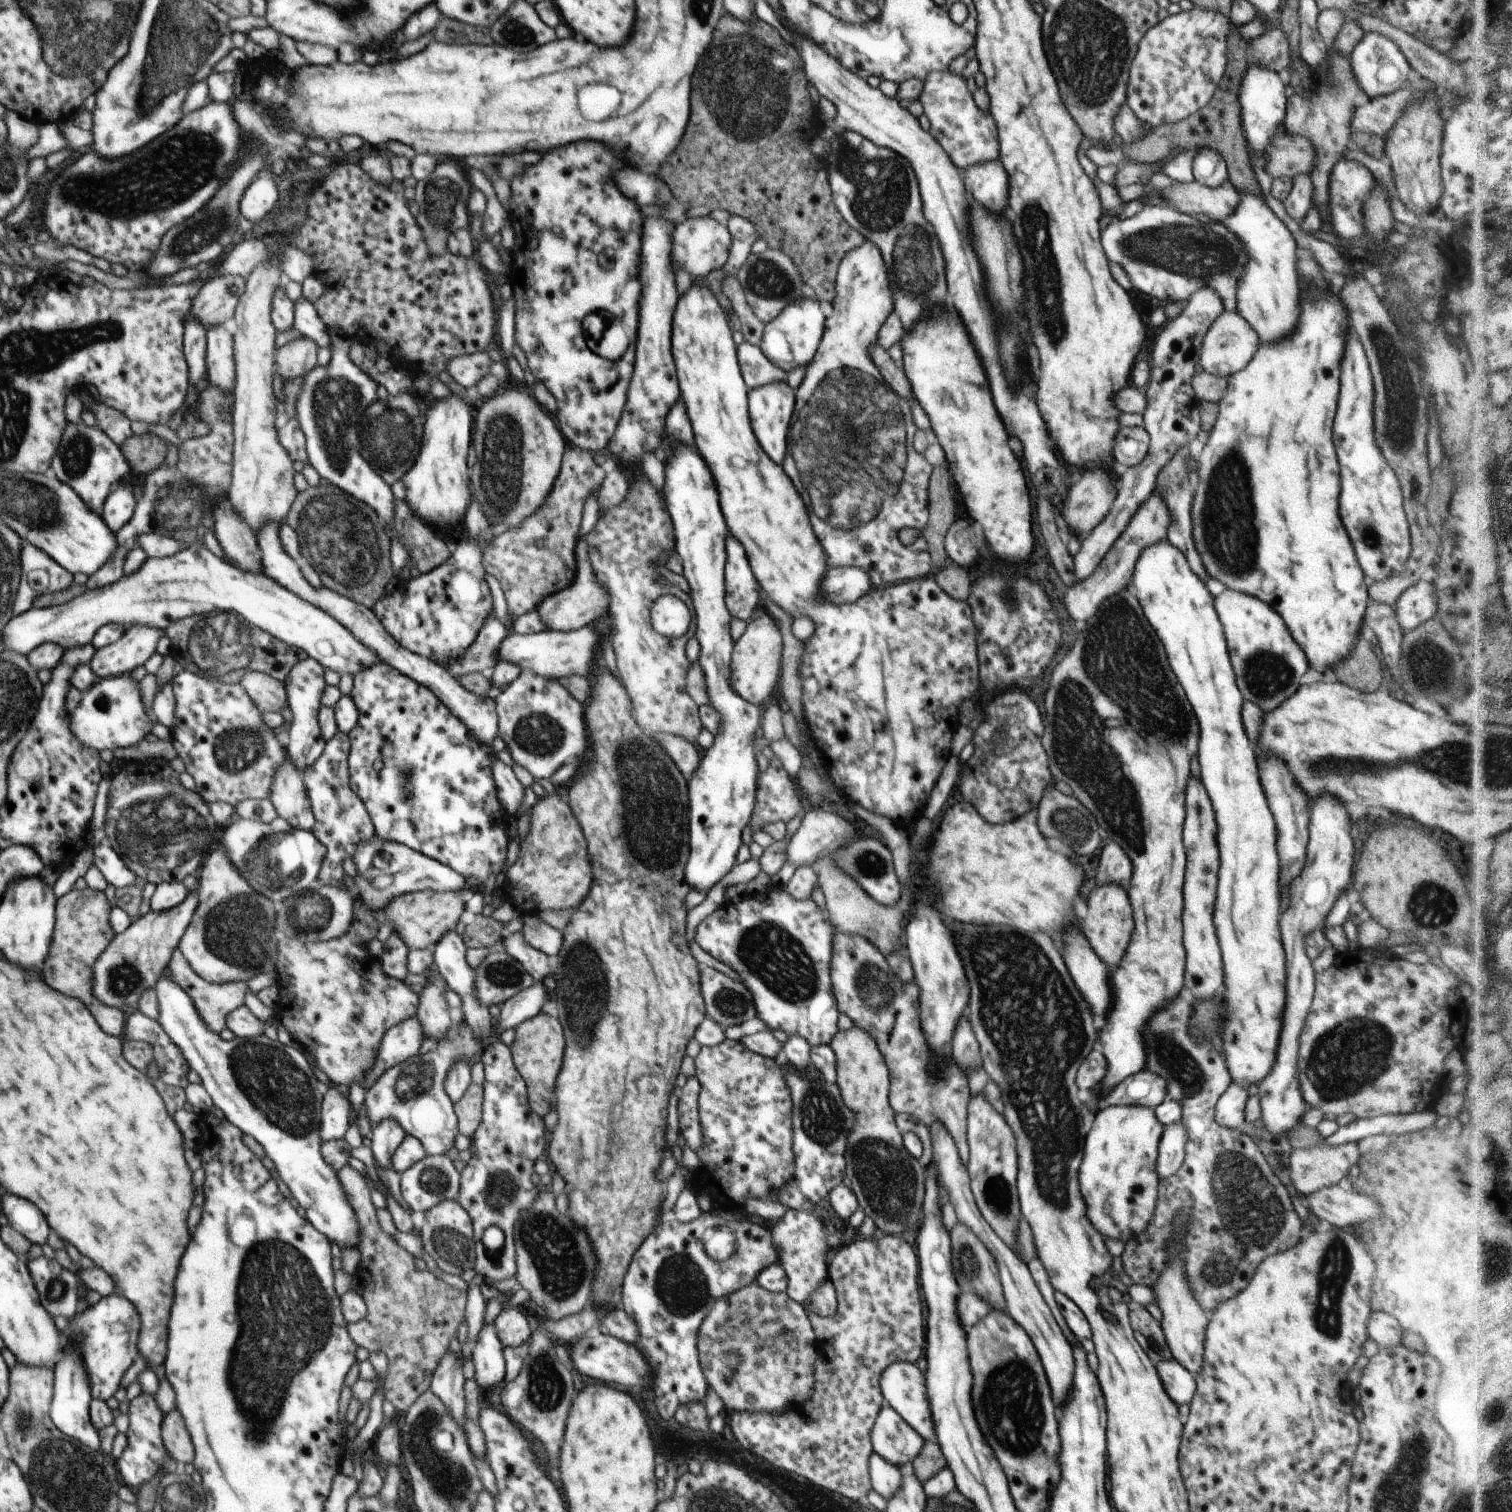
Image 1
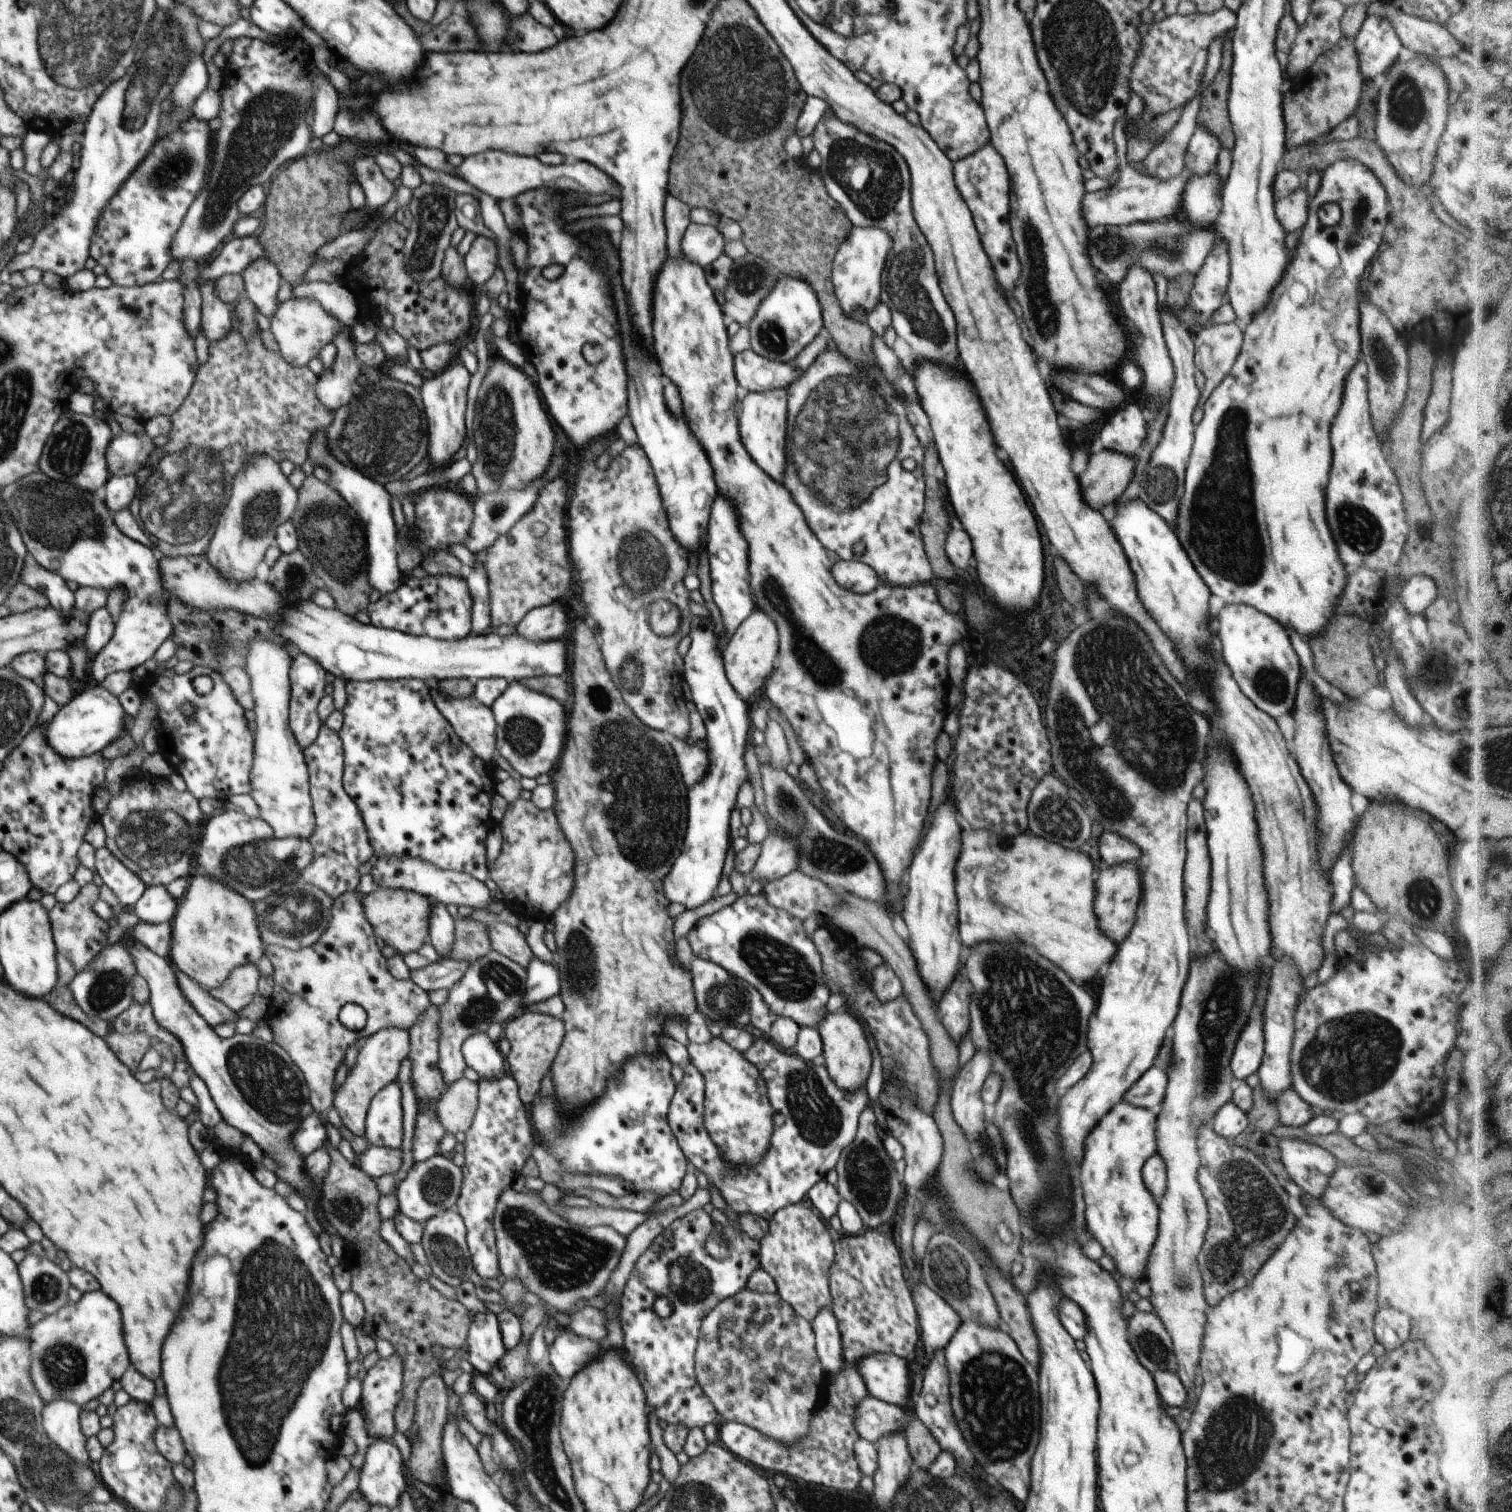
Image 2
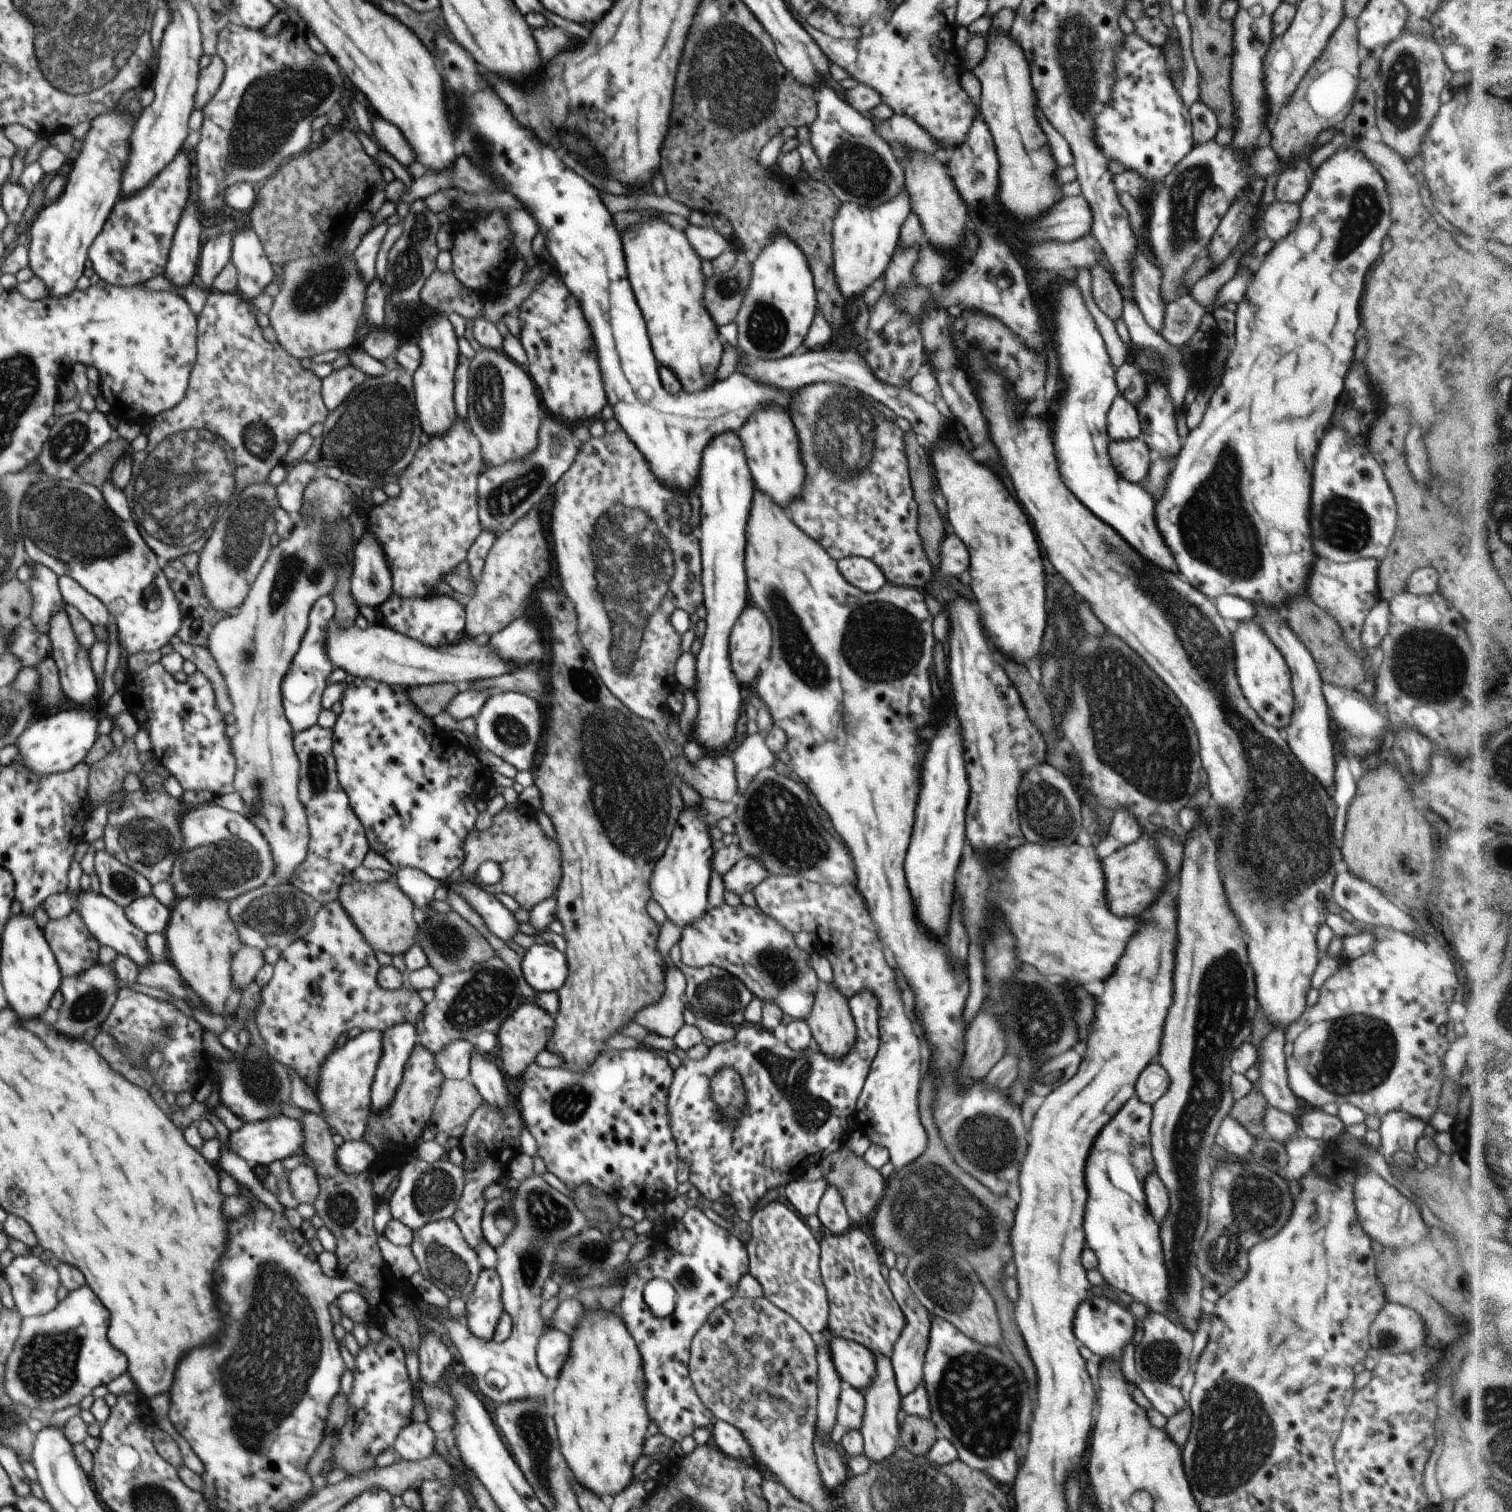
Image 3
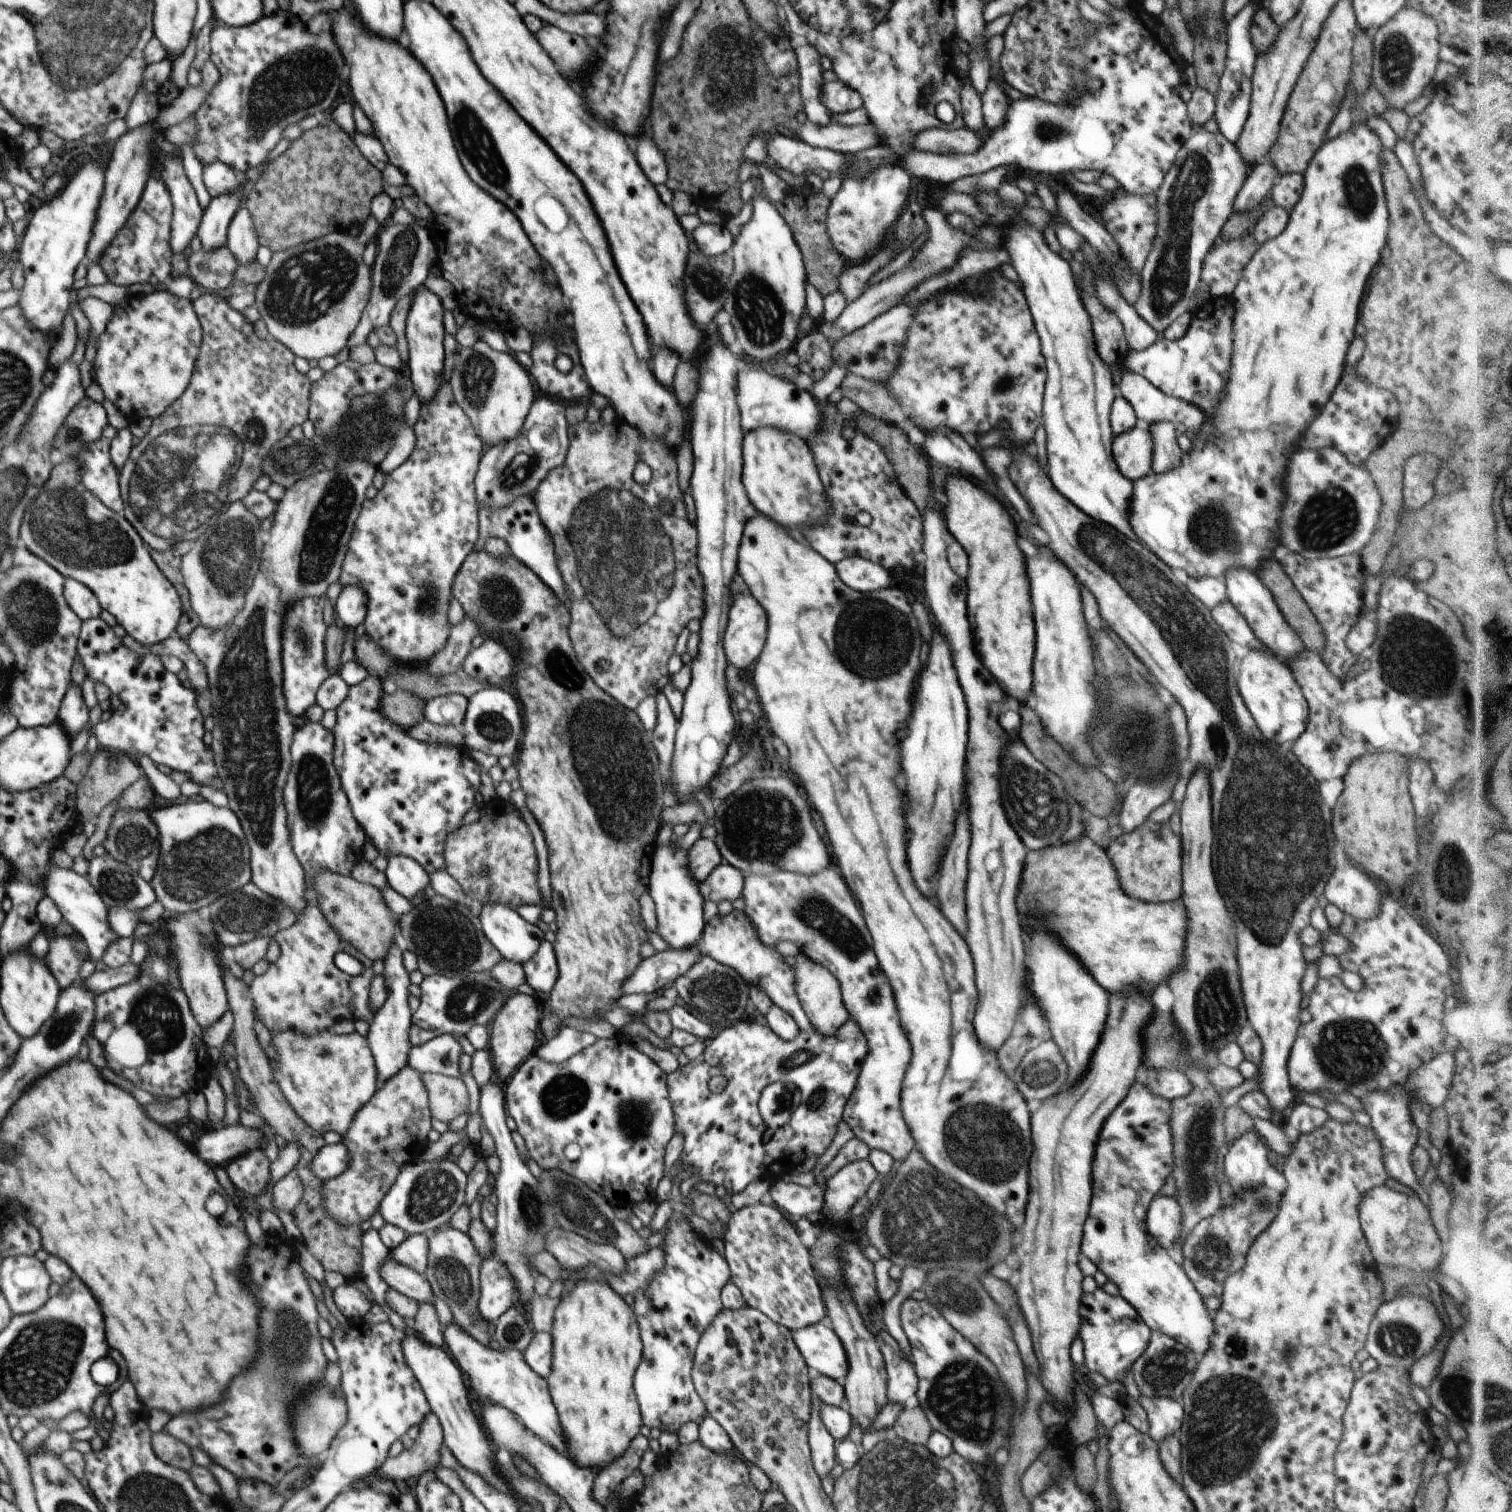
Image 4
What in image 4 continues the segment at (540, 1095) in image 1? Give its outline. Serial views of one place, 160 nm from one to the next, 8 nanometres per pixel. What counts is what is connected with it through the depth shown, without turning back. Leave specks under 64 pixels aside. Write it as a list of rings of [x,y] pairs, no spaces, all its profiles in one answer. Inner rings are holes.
[[[516,991],[490,1023],[488,1050],[492,1051],[494,1077],[503,1084],[506,1077],[510,1078],[515,1070],[536,1052],[534,1049],[536,1048],[536,1030],[540,1030],[540,1024],[541,1011],[538,1009],[534,997]]]

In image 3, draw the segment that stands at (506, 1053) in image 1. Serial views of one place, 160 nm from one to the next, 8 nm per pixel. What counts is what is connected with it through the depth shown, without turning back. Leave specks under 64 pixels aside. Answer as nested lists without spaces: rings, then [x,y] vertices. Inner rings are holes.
[[[510,1097],[510,1104],[504,1110],[492,1108],[490,1104],[482,1102],[480,1108],[474,1110],[472,1118],[465,1125],[464,1133],[461,1136],[460,1148],[464,1153],[464,1170],[465,1184],[463,1194],[458,1202],[458,1208],[454,1212],[453,1220],[462,1232],[462,1236],[470,1248],[478,1248],[482,1242],[485,1242],[482,1234],[482,1216],[488,1199],[484,1197],[484,1190],[494,1184],[494,1182],[502,1181],[506,1177],[506,1171],[509,1168],[512,1156],[516,1152],[526,1150],[518,1138],[522,1132],[522,1118],[517,1107],[516,1098]]]

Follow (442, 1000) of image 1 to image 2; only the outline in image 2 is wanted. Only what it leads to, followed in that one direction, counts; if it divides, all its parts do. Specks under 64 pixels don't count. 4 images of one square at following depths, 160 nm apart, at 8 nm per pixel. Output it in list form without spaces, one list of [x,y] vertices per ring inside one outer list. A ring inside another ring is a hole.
[[[430,1003],[428,1008],[416,1019],[416,1022],[408,1029],[410,1036],[409,1056],[412,1060],[411,1084],[417,1097],[418,1109],[429,1107],[432,1101],[436,1101],[446,1090],[442,1073],[439,1067],[439,1038],[441,1030],[439,1027],[441,1014],[438,1006]]]

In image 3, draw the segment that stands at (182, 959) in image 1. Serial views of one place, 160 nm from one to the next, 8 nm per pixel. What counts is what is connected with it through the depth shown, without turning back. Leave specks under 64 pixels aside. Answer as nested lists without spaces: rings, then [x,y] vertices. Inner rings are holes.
[[[243,945],[232,960],[232,988],[246,988],[255,982],[256,974],[265,966],[262,950]]]

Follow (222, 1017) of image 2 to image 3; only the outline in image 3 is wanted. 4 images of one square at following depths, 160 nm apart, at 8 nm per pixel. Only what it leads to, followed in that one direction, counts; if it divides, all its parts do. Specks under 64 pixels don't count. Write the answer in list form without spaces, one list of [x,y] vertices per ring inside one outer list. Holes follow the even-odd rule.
[[[154,959],[146,968],[138,968],[138,976],[136,976],[136,982],[139,984],[160,989],[176,999],[186,998],[196,1008],[208,1012],[202,1006],[200,996],[194,990],[184,986],[185,982],[182,981],[180,974],[170,963],[160,959]]]

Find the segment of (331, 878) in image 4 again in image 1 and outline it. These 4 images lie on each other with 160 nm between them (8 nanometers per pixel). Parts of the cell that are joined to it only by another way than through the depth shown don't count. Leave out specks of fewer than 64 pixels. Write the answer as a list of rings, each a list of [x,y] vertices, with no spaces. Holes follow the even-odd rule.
[[[433,890],[416,891],[398,895],[383,910],[394,923],[398,933],[410,949],[432,948],[447,932],[452,932],[464,912],[466,895],[455,892],[436,892]]]

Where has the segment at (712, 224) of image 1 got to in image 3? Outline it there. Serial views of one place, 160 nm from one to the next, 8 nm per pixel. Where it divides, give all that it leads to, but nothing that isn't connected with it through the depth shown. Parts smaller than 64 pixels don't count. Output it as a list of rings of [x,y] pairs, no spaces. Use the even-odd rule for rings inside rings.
[[[689,225],[684,232],[688,242],[702,261],[712,262],[718,256],[730,250],[728,239],[716,232],[714,228],[700,228],[700,226]]]

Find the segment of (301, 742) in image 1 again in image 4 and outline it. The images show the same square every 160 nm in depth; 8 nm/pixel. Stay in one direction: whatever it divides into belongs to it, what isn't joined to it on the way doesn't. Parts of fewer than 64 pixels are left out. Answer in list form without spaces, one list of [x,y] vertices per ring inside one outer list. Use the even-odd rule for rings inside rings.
[[[324,595],[302,599],[287,612],[283,628],[283,695],[288,714],[299,723],[304,721],[307,708],[317,703],[320,685],[331,675],[325,660],[325,634],[334,623],[335,609]]]

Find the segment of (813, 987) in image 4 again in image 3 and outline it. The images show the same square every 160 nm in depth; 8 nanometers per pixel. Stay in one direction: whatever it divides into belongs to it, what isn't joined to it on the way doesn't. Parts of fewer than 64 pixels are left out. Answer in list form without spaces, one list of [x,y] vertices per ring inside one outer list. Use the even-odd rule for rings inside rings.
[[[832,983],[821,984],[814,992],[814,1005],[805,1022],[820,1052],[830,1058],[846,1056],[856,1042],[856,1026],[848,1000]]]

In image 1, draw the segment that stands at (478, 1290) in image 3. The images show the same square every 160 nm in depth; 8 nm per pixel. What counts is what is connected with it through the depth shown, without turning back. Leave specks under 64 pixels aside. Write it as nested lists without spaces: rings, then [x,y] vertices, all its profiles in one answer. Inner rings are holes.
[[[484,1324],[478,1334],[477,1343],[471,1346],[471,1358],[475,1366],[474,1379],[479,1388],[494,1388],[506,1381],[503,1350],[493,1324]]]

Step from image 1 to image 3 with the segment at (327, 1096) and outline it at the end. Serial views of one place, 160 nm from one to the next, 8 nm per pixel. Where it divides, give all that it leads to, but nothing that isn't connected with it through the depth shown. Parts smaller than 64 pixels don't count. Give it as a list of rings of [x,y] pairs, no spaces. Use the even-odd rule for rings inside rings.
[[[268,1116],[268,1120],[246,1122],[238,1130],[230,1132],[228,1146],[232,1152],[244,1158],[250,1167],[267,1166],[275,1160],[283,1161],[288,1156],[301,1155],[304,1148],[304,1132],[298,1120],[286,1116]]]

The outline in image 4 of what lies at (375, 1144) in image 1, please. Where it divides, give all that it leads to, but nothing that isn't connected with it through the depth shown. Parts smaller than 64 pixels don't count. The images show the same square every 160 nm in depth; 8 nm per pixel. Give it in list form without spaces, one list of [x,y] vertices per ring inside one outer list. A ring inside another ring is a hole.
[[[394,942],[389,953],[382,960],[385,966],[382,975],[384,975],[388,985],[389,995],[375,1014],[375,1019],[369,1024],[366,1036],[375,1060],[378,1088],[382,1088],[389,1078],[396,1076],[402,1068],[408,1065],[409,1051],[413,1047],[410,1042],[409,1031],[413,1013],[408,1004],[408,995],[410,995],[408,986],[410,986],[411,980],[409,979],[409,972],[403,965],[403,950]]]

